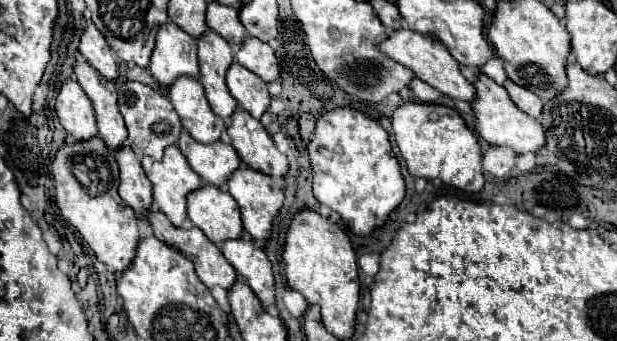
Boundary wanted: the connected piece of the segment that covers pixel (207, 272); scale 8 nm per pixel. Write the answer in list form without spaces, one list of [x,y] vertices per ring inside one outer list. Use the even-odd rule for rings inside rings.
[[[154,208],[148,210],[146,220],[148,220],[148,224],[152,226],[154,236],[156,236],[158,240],[162,240],[162,242],[166,242],[168,246],[180,250],[184,256],[192,256],[196,274],[198,274],[198,278],[200,278],[208,288],[222,286],[224,290],[228,290],[228,288],[232,286],[232,282],[236,282],[236,278],[238,278],[238,276],[236,276],[236,270],[234,270],[232,264],[224,258],[224,254],[220,252],[220,248],[218,248],[216,244],[212,244],[212,242],[202,234],[202,230],[198,230],[198,228],[188,228],[188,230],[176,228],[160,210],[154,210]]]

